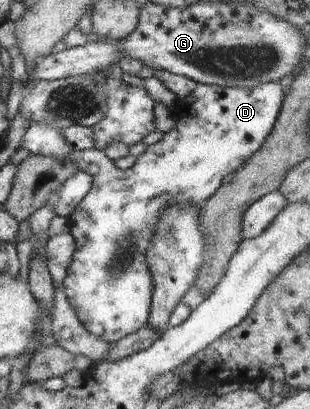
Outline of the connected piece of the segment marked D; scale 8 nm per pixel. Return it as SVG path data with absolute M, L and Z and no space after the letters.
M277 82L274 83L260 83L254 88L247 89L244 87L221 87L218 85L207 85L204 83L197 83L197 87L183 100L183 110L188 110L190 116L181 116L177 120L175 128L167 133L160 134L157 138L157 141L152 143L152 145L145 148L145 152L136 159L135 163L131 168L121 171L115 166L115 163L105 154L103 151L89 149L89 150L75 150L73 146L69 146L65 142L65 136L63 136L63 128L55 128L55 126L41 126L41 124L31 124L23 138L21 140L21 148L25 148L27 152L31 152L33 155L43 155L43 156L53 156L53 158L65 158L69 162L75 164L75 168L81 172L86 172L91 175L93 178L93 186L91 190L87 193L87 196L81 200L81 204L73 210L73 212L68 216L69 220L72 221L71 226L71 236L75 240L75 252L73 252L73 260L71 264L67 266L67 276L65 276L63 281L63 288L65 288L65 294L71 302L77 318L81 320L81 324L85 326L85 330L95 336L95 338L101 338L103 342L107 344L113 344L118 340L121 340L124 336L131 334L132 332L137 332L140 328L143 328L148 323L151 299L153 294L153 280L151 280L151 272L149 272L149 266L147 266L147 250L151 246L151 238L155 234L154 230L157 228L157 222L161 218L161 214L165 212L165 206L179 206L183 203L193 203L194 205L199 206L203 204L210 197L213 197L213 194L223 185L223 178L228 174L237 173L243 166L246 164L246 161L263 146L265 140L269 137L269 134L272 132L273 126L277 121L283 100L284 95L286 94L284 90Z

